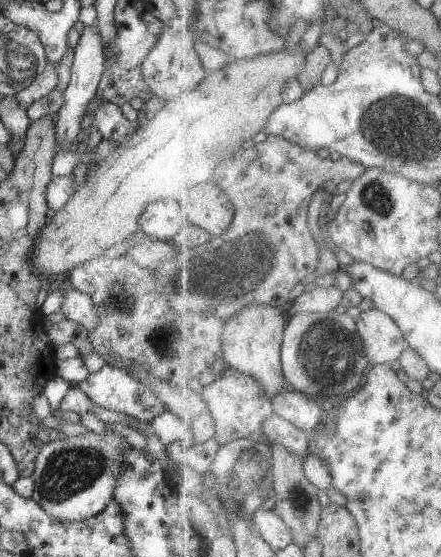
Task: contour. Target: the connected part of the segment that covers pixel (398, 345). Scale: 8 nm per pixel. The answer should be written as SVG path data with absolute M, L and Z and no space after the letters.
M381 309L361 312L358 327L365 339L369 358L375 366L401 360L410 346L399 322Z

